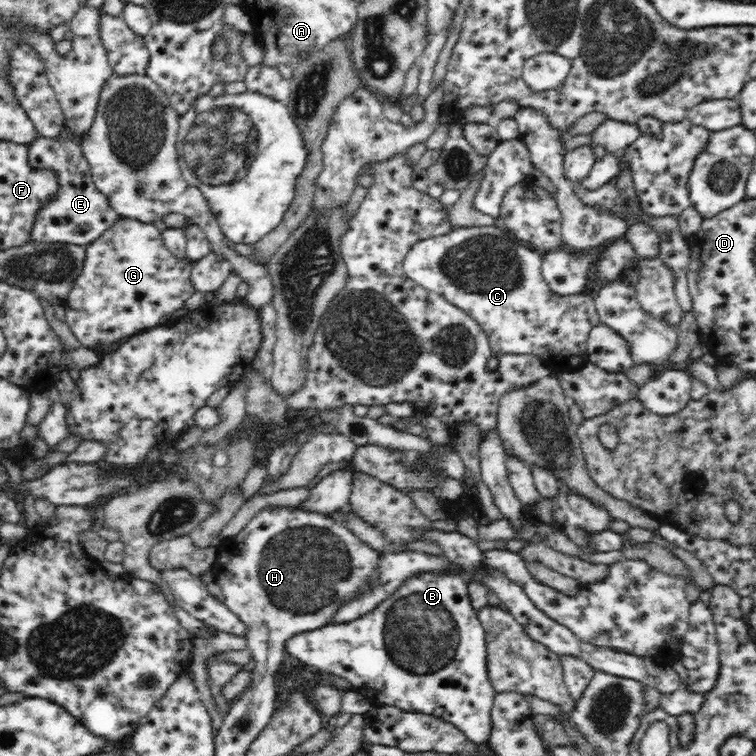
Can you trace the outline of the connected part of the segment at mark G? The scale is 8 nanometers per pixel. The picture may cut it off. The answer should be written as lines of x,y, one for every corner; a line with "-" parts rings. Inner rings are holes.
119,217
119,219
116,220
107,231
103,232
103,235
100,236
99,239
84,246
84,262
82,270
80,270
80,276
77,276
76,280
72,282
72,288
71,291
68,292
68,296
59,301
65,309
65,323
68,324
68,328
76,337
80,345
86,349
93,350
96,344
114,344
128,340
132,335
158,326
158,323
162,318
164,318
164,316
168,316
168,314
172,315
178,309
185,306
185,302
196,292
192,281
190,280
192,266
194,266
194,261
191,259
173,256
173,254
168,250
168,247
164,244
162,233
153,223
144,223
136,219
125,219

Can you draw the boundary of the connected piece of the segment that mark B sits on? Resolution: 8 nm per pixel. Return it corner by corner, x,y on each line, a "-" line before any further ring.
454,570
413,574
372,612
352,622
334,623
294,635
284,644
284,652
304,664
316,666
320,671
345,678
352,689
373,705
396,705
399,709
443,717
456,725
472,744
485,744
493,725
491,710
495,689
488,679
487,634
468,597
471,588
472,584

